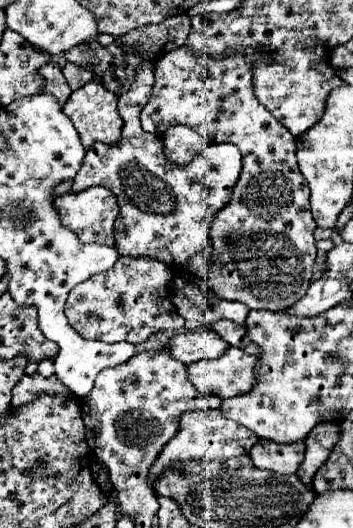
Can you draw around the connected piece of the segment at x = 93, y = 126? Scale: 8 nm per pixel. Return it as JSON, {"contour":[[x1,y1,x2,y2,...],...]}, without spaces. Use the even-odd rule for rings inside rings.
{"contour":[[89,82,83,88,75,90,67,104,63,106,63,110,67,112,67,116,71,118,75,130,81,136,81,142,85,146,85,150,89,150,95,142,103,142,103,144,115,144,121,136,121,128,123,128,123,120,117,112,117,96,111,94,103,84,99,82]]}

